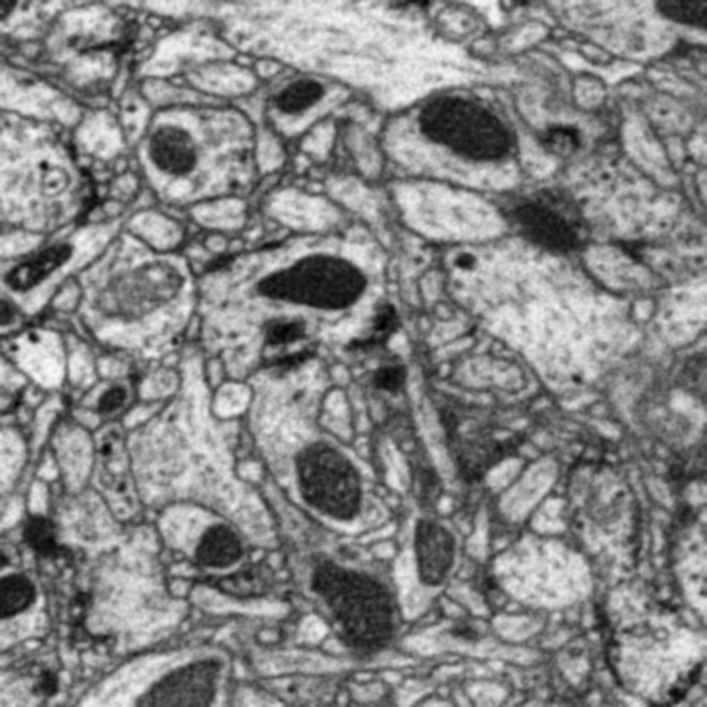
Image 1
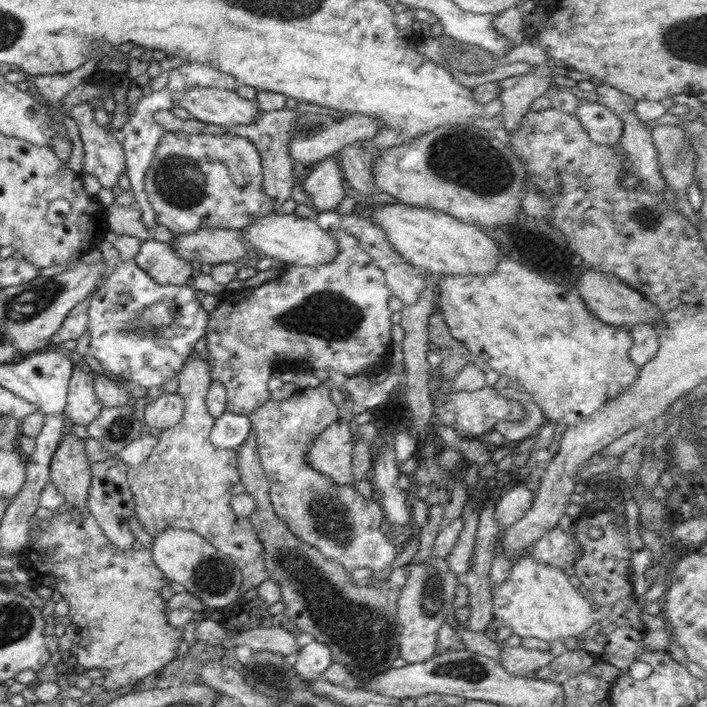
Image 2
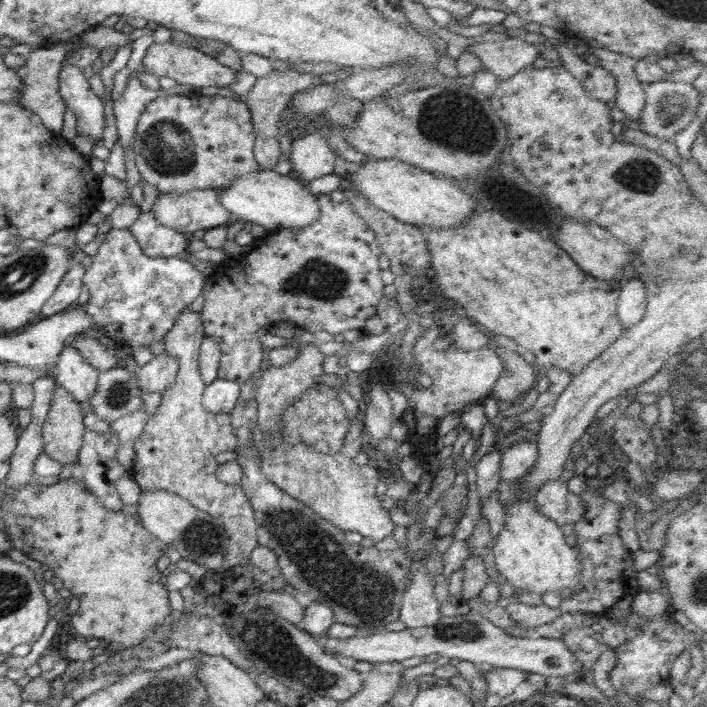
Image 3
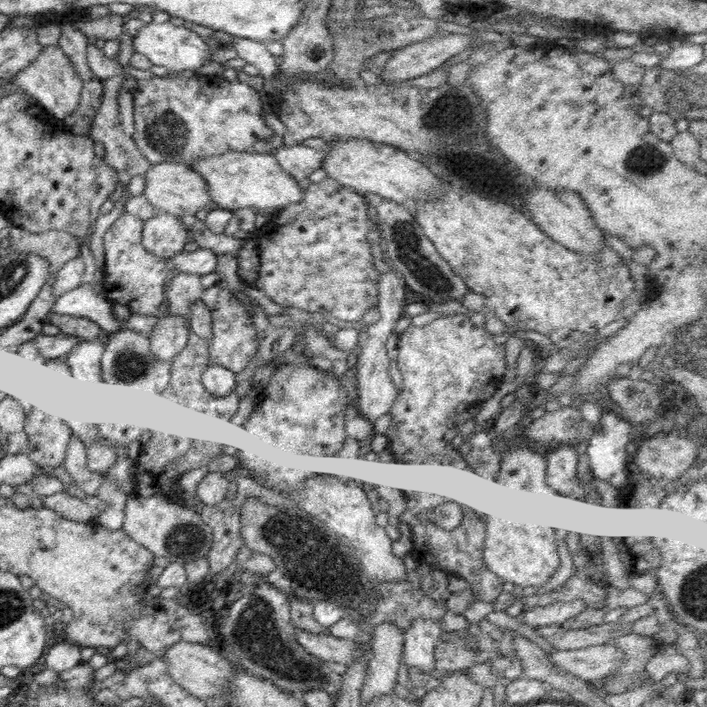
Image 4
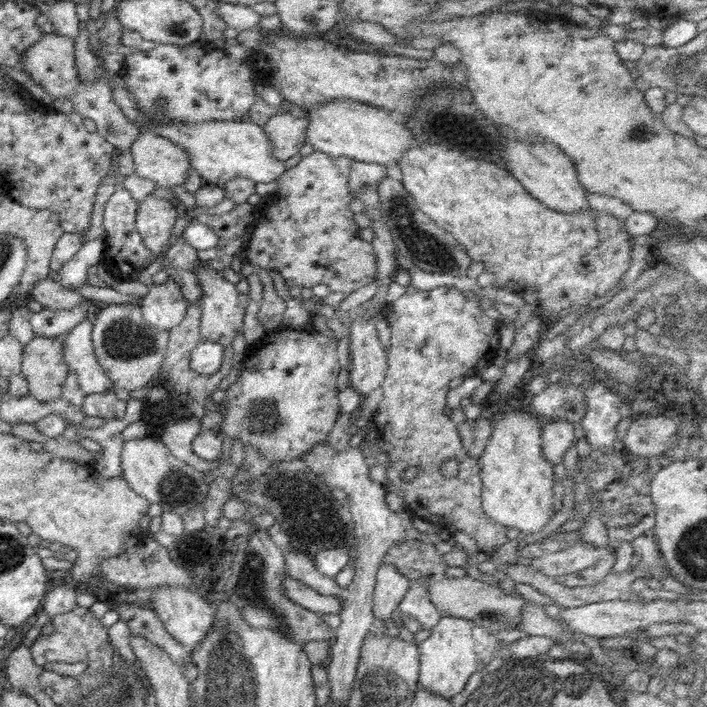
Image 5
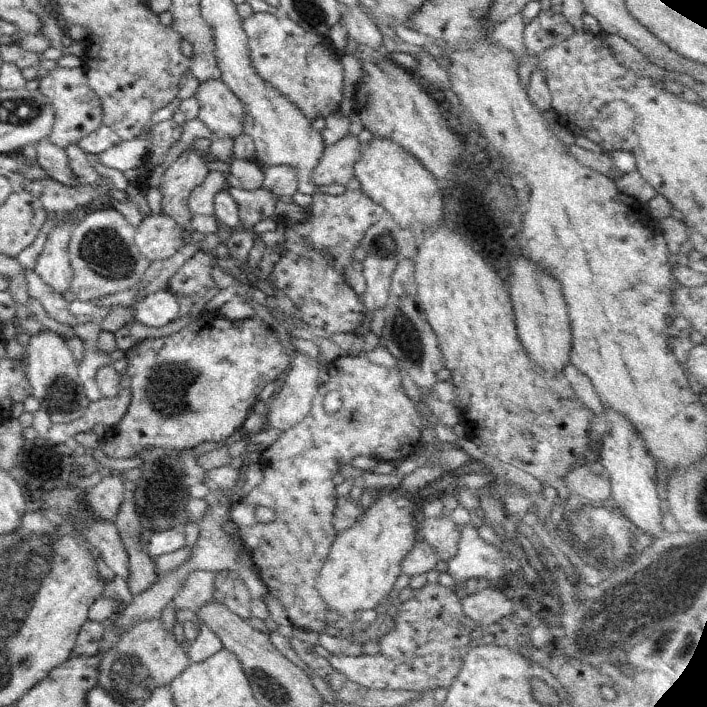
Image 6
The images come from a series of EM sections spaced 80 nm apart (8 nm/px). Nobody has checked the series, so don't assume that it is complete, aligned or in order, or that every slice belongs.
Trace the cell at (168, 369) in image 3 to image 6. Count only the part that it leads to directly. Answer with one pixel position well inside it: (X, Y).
(157, 237)

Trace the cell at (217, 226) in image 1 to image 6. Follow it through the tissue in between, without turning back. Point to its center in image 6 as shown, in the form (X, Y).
(221, 112)

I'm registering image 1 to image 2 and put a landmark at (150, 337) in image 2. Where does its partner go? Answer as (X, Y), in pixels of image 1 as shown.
(144, 305)

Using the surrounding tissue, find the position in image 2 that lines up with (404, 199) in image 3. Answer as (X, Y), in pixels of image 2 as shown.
(412, 236)

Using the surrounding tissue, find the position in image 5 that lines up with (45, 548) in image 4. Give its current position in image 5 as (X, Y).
(46, 493)

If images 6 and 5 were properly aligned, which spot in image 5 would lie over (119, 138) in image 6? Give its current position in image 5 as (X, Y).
(81, 236)

